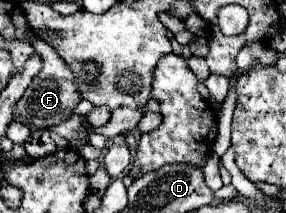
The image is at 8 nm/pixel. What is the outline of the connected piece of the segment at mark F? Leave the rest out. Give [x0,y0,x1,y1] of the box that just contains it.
[18,42,82,128]

